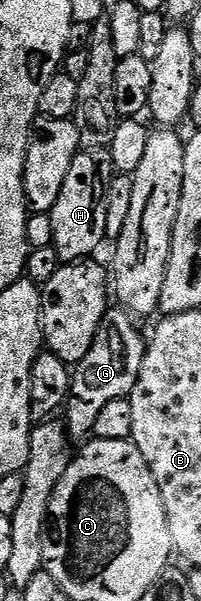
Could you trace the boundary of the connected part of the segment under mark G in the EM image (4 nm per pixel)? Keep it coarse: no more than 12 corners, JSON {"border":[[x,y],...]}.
{"border":[[106,321],[72,371],[63,410],[70,439],[88,439],[99,412],[128,398],[147,342]]}

